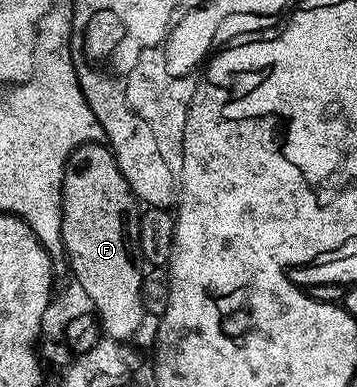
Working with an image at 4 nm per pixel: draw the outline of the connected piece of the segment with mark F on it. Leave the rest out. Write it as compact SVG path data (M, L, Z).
M96 143L82 145L71 153L63 172L63 214L61 215L61 239L66 264L71 264L70 276L81 286L92 299L94 312L102 332L110 340L126 342L143 325L145 310L141 283L144 270L139 269L141 261L139 249L139 221L141 205L135 193L129 187L121 167L106 144Z

